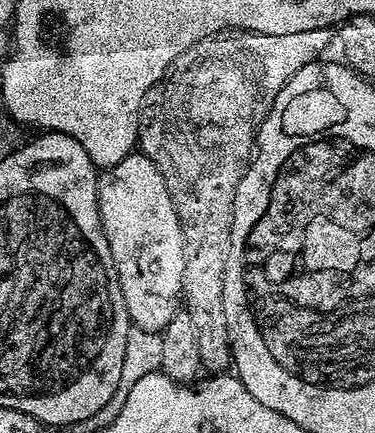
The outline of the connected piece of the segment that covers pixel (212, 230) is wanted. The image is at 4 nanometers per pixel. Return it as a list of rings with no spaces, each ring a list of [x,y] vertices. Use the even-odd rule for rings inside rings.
[[[237,29],[231,30],[229,33],[220,35],[211,35],[208,39],[201,39],[192,45],[192,49],[184,49],[184,53],[180,53],[180,57],[176,57],[176,61],[172,61],[172,65],[167,69],[166,76],[161,79],[152,89],[148,89],[148,93],[144,93],[144,101],[142,107],[138,110],[138,142],[137,146],[140,148],[141,154],[148,157],[148,161],[152,161],[152,165],[156,165],[156,169],[160,169],[160,177],[164,177],[168,193],[172,197],[172,205],[176,209],[176,217],[182,226],[182,236],[184,237],[184,281],[182,282],[182,303],[184,310],[188,313],[188,317],[192,317],[192,325],[196,325],[196,341],[200,344],[200,361],[203,368],[210,373],[226,373],[231,370],[232,360],[230,358],[230,338],[228,337],[228,325],[224,321],[224,269],[228,265],[228,249],[230,248],[230,234],[232,233],[232,217],[234,216],[234,202],[236,201],[236,189],[240,185],[240,181],[244,177],[246,168],[252,162],[252,156],[256,151],[256,140],[258,137],[258,127],[266,119],[266,115],[272,109],[272,105],[276,101],[276,97],[280,93],[280,89],[284,89],[284,85],[288,85],[288,81],[292,81],[292,77],[296,77],[296,73],[300,73],[300,69],[304,69],[304,65],[309,63],[319,62],[323,58],[322,55],[330,47],[330,39],[332,43],[331,32],[327,29],[307,29],[305,33],[280,33],[273,35],[272,33],[256,33],[255,31],[239,31]]]

